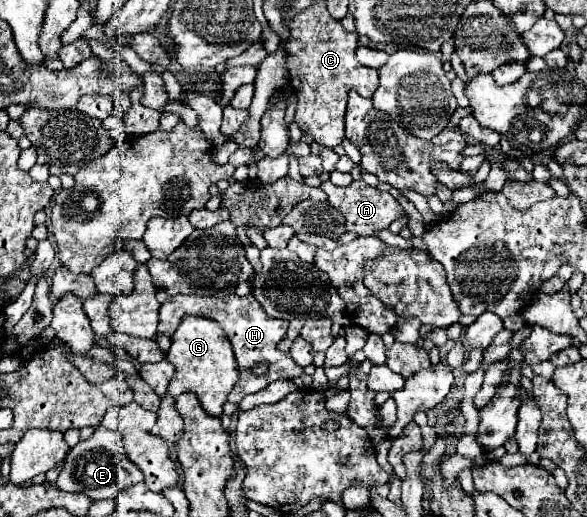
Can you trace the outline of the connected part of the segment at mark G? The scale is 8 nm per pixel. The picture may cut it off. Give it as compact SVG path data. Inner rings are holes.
M186 316L172 336L172 346L170 346L166 358L176 368L168 394L172 398L178 398L184 392L192 392L198 396L202 408L210 416L220 418L224 414L222 406L226 404L228 394L232 392L232 388L238 382L238 364L236 364L232 346L228 342L228 336L220 328L220 324L212 322L208 318Z

